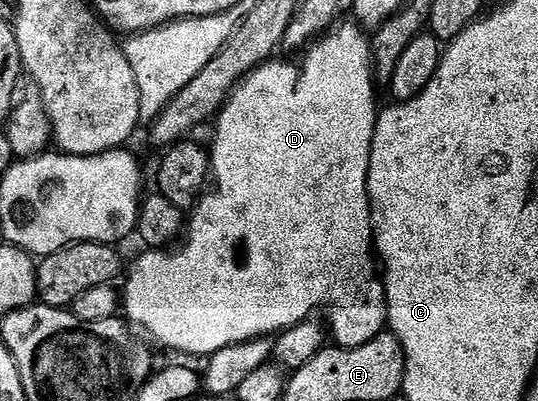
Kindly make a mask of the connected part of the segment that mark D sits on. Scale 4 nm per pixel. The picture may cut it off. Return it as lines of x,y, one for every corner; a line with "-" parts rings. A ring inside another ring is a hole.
337,25
307,51
309,54
305,56
300,70
292,62
269,60
252,71
237,86
234,93
228,97
228,103
214,119
216,134
210,145
212,159
210,189
192,207
186,222
186,237
172,249
145,249
143,251
145,254
129,270
127,267
126,277
123,279
124,290
122,286
123,317
133,327
141,326
154,341
161,342
166,349
181,350
184,354
190,354
189,356
211,356
228,345
251,342
253,338
272,336
288,330
305,319
311,319
316,314
315,310
323,308
324,302
329,306
326,322
335,345
345,348
361,346
385,333
388,326
388,301
383,281
378,277
377,263
374,261
372,209
368,199
370,148
378,117
378,105
376,106
378,83
374,77
369,35
359,25
344,25

